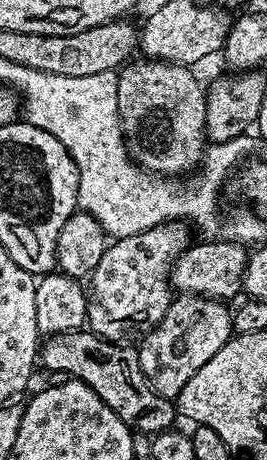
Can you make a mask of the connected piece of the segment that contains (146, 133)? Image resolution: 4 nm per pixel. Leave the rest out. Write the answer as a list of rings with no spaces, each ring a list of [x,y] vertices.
[[[131,60],[117,71],[118,75],[118,118],[122,122],[122,137],[126,140],[126,148],[130,151],[130,157],[142,167],[143,170],[151,171],[159,176],[178,176],[185,170],[193,171],[202,161],[203,150],[208,145],[206,137],[206,90],[204,86],[194,79],[194,70],[188,66],[180,66],[177,62],[160,62],[157,60]]]

